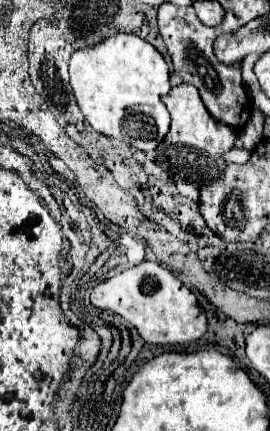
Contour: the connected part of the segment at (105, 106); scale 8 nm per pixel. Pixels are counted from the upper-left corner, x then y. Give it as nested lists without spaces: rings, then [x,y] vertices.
[[[117,33],[95,47],[75,51],[69,75],[79,109],[97,133],[115,137],[145,153],[157,149],[169,129],[169,111],[161,95],[169,93],[171,83],[169,65],[151,43],[131,33]]]

